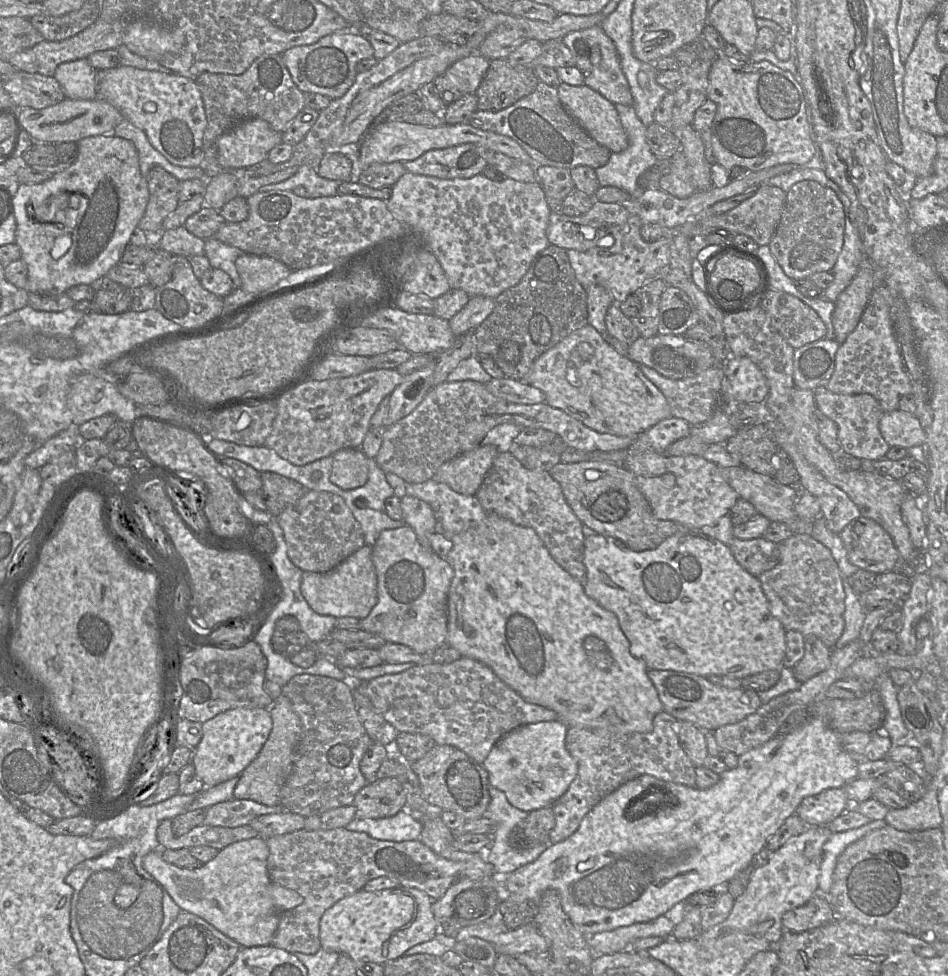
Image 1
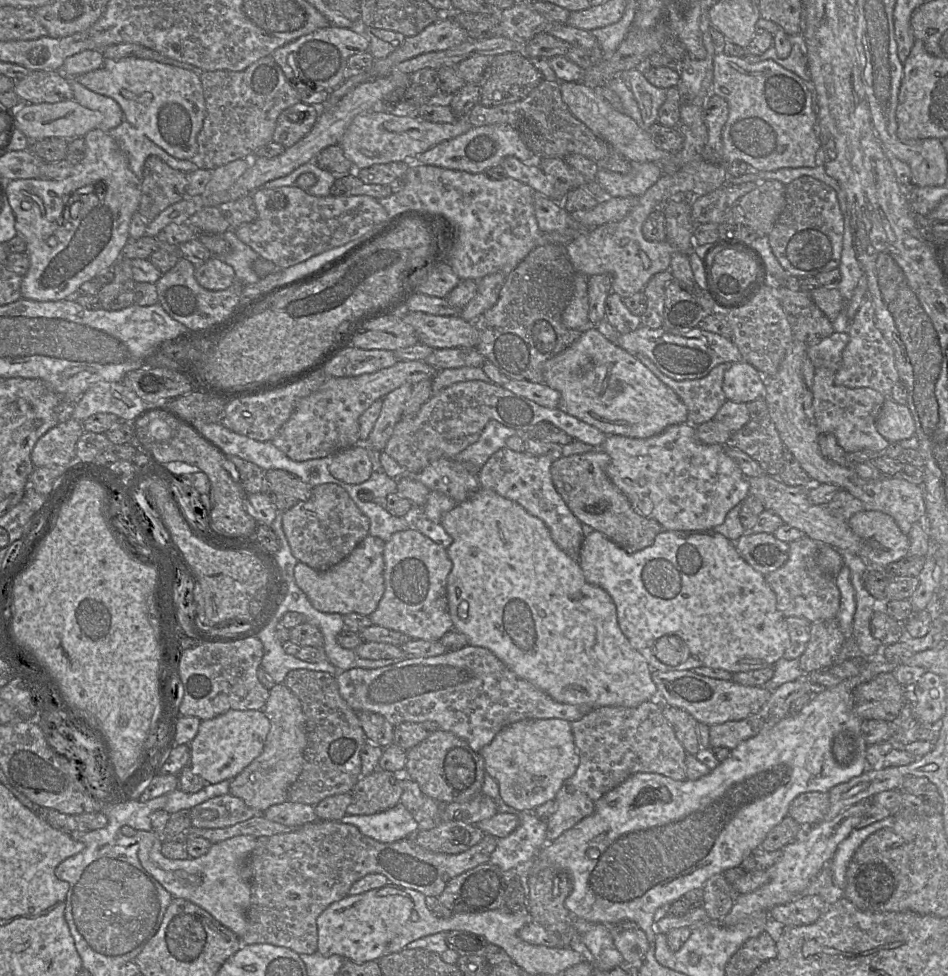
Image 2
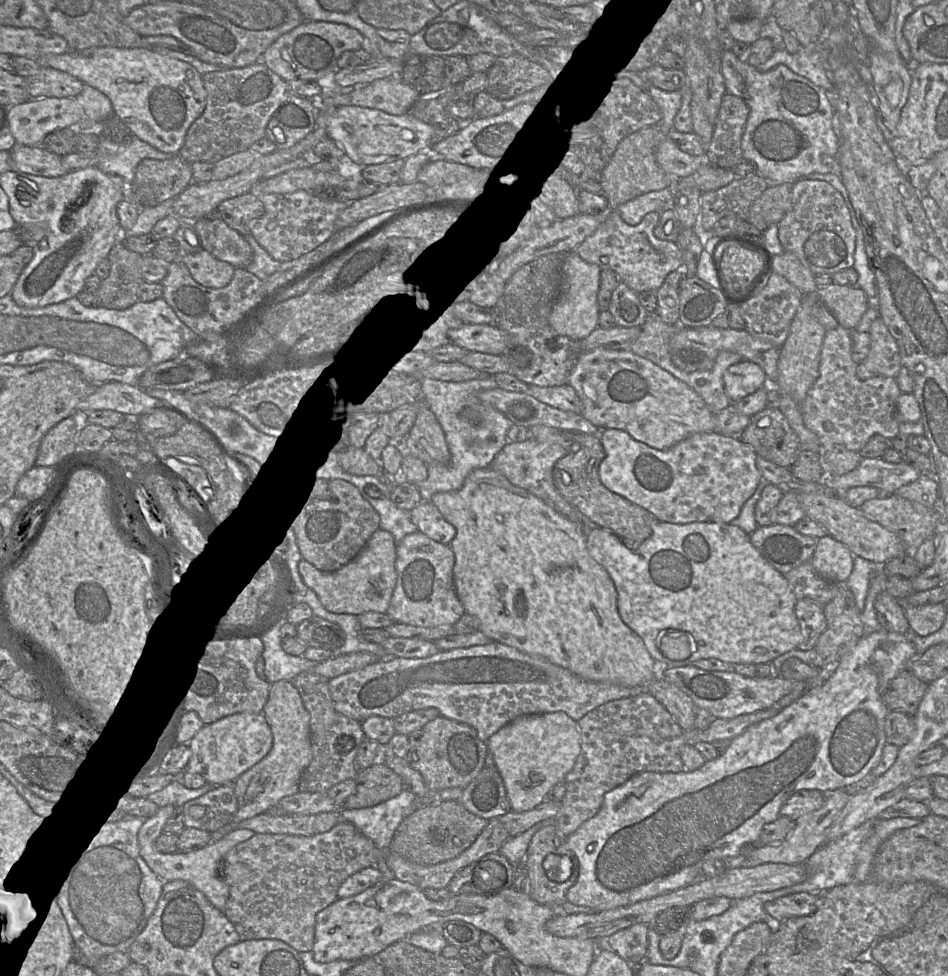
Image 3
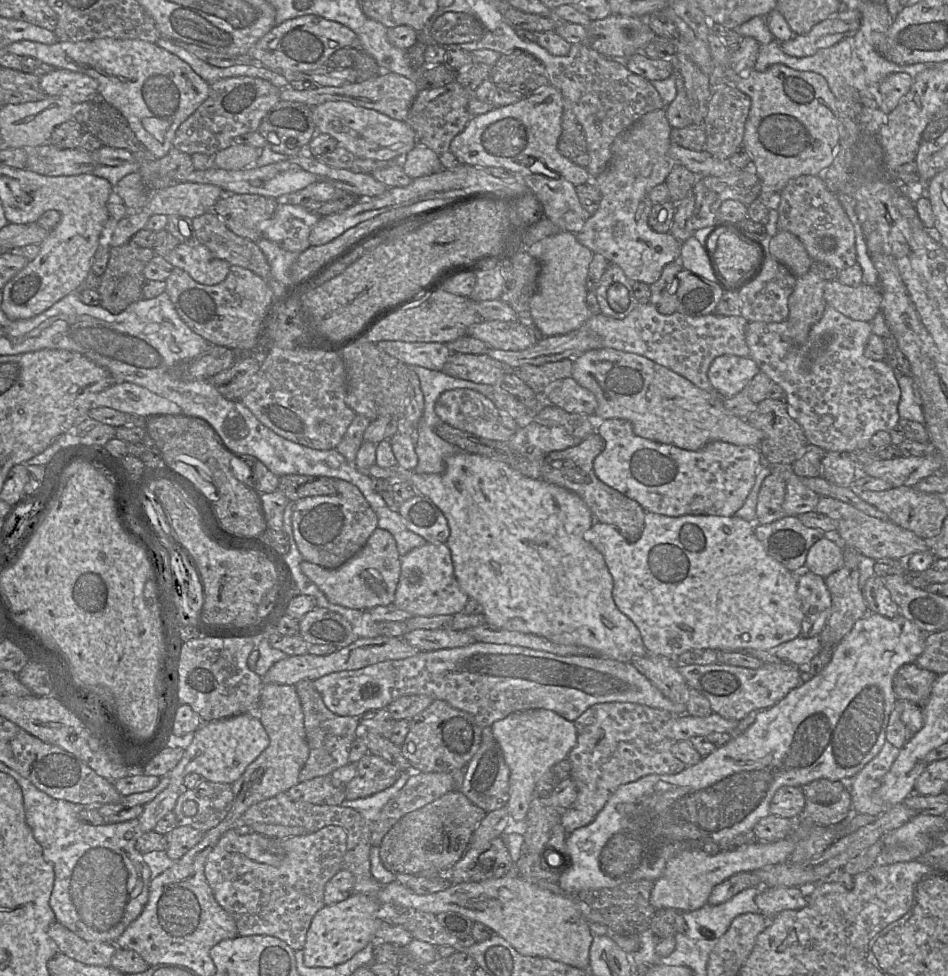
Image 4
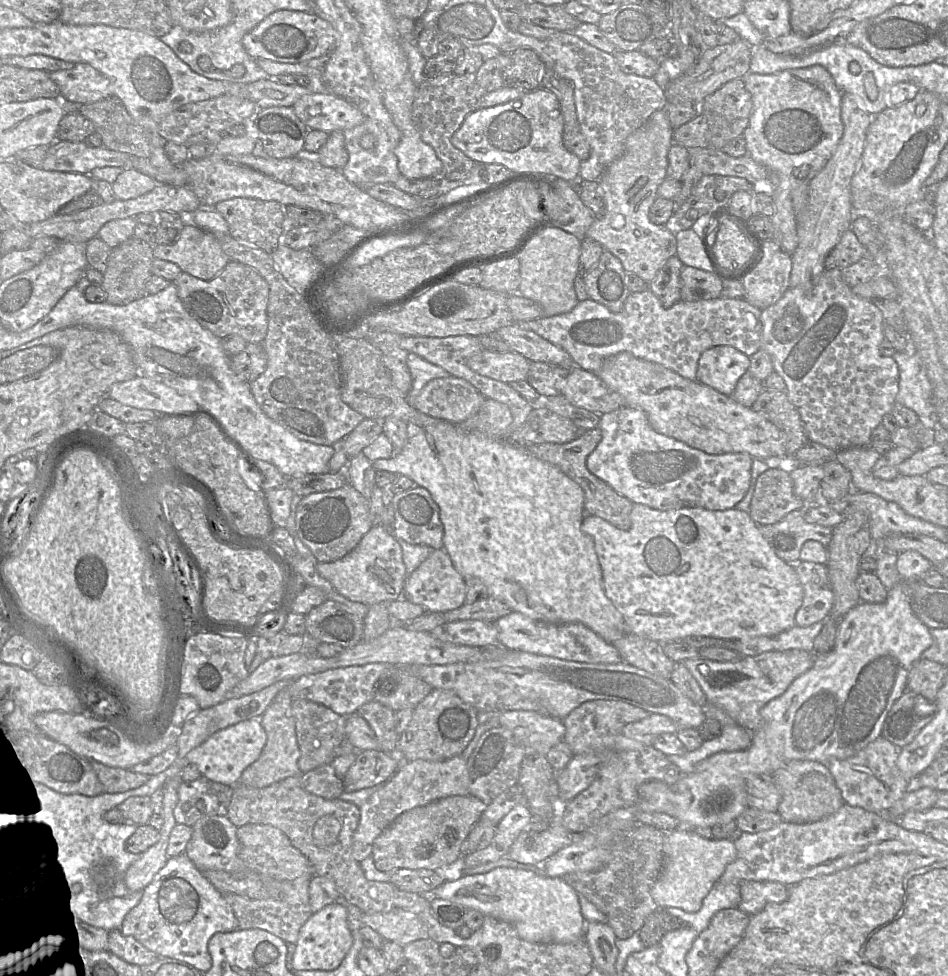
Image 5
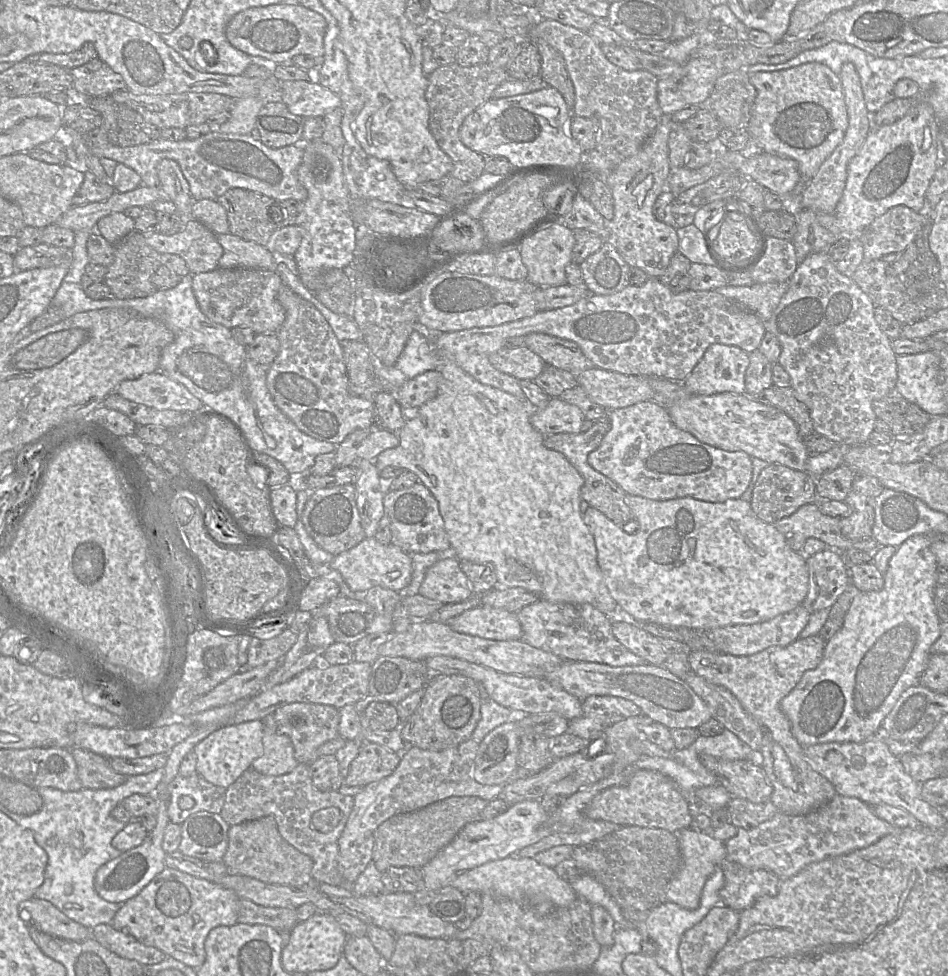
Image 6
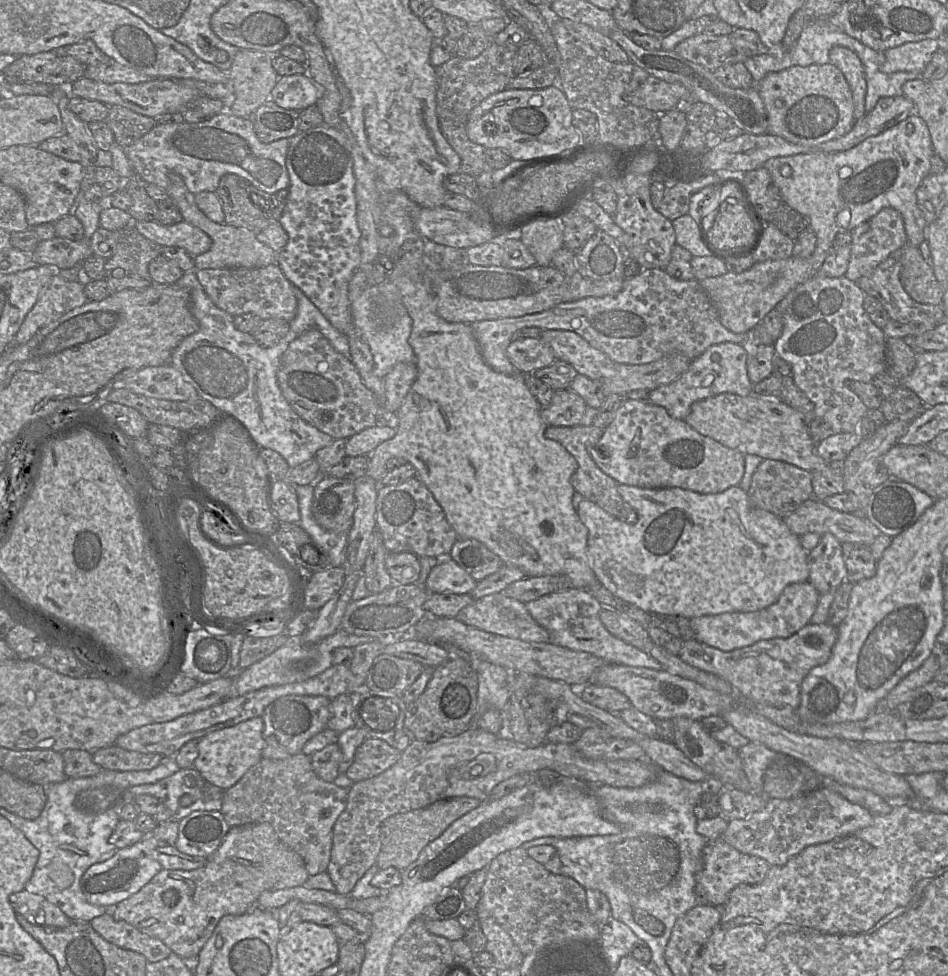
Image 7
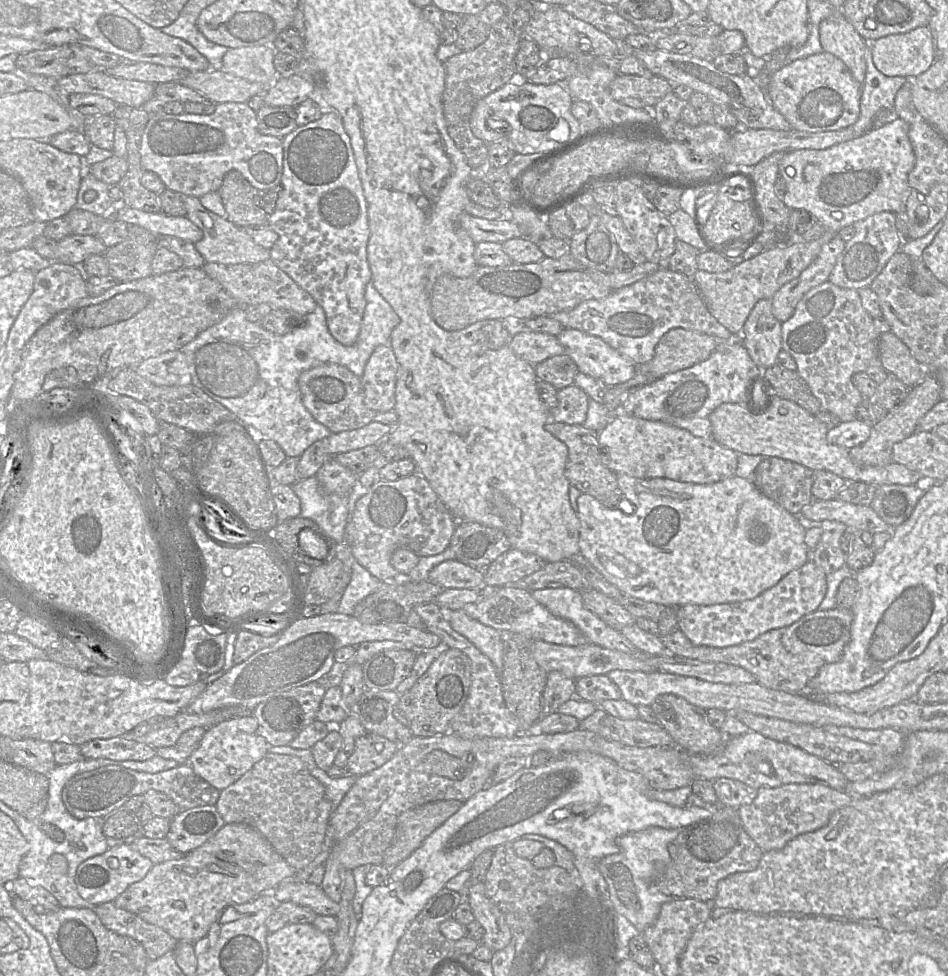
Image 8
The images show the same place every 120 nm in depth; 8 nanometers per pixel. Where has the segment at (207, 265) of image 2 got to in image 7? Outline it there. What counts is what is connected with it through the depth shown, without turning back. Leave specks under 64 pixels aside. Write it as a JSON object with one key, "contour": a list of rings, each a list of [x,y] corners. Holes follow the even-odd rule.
{"contour":[[[132,221],[132,225],[146,238],[161,246],[185,249],[192,257],[208,251],[211,238],[200,228],[185,221],[161,225],[156,221]]]}

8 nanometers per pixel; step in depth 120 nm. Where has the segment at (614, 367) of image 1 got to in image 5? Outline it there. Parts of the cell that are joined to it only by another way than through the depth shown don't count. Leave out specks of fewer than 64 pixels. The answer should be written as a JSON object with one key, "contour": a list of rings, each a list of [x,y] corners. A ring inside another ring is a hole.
{"contour":[[[620,352],[606,358],[596,374],[607,387],[622,396],[625,406],[644,411],[656,432],[692,448],[708,454],[746,452],[759,459],[787,457],[784,434],[764,414],[658,363]]]}

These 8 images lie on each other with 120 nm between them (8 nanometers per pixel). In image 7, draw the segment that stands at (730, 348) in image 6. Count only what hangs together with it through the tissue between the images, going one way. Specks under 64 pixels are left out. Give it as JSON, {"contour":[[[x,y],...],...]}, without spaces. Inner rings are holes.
{"contour":[[[723,342],[710,346],[692,360],[688,370],[678,379],[651,390],[644,397],[651,403],[664,407],[672,417],[684,420],[694,402],[722,393],[748,396],[753,394],[753,385],[748,377],[747,353],[742,344]]]}

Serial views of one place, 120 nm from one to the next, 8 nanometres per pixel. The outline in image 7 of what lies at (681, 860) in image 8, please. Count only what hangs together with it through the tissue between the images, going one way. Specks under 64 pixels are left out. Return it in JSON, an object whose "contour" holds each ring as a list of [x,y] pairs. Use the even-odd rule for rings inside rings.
{"contour":[[[723,837],[708,841],[703,852],[703,868],[696,874],[695,893],[700,902],[721,908],[732,890],[740,884],[758,884],[766,877],[770,864],[763,858],[741,853]]]}

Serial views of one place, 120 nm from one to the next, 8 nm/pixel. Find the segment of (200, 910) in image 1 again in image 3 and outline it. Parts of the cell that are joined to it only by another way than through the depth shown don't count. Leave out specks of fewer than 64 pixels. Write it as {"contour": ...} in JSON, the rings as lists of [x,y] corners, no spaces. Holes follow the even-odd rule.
{"contour":[[[166,805],[160,807],[155,815],[148,818],[140,827],[137,839],[140,849],[140,855],[148,867],[163,881],[183,880],[192,884],[197,890],[202,892],[209,902],[217,909],[224,911],[228,897],[229,889],[221,877],[221,866],[225,855],[237,844],[247,841],[254,832],[249,829],[234,829],[216,842],[209,843],[206,847],[188,853],[175,852],[173,854],[164,854],[156,851],[154,841],[163,833],[163,826],[167,819],[174,812],[175,806]]]}

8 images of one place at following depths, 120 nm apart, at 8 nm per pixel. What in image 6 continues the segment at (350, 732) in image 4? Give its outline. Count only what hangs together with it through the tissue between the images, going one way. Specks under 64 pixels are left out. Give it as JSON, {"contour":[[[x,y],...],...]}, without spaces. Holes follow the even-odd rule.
{"contour":[[[289,703],[272,713],[277,731],[287,735],[294,747],[294,757],[298,763],[310,764],[316,759],[316,750],[325,742],[338,736],[339,709],[330,705],[314,703]]]}

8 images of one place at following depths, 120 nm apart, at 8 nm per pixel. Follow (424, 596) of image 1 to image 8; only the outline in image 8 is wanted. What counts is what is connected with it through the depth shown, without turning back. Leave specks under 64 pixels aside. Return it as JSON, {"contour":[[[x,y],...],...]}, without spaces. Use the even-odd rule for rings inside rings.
{"contour":[[[446,560],[430,571],[427,581],[444,589],[471,589],[483,584],[483,572],[458,560]]]}

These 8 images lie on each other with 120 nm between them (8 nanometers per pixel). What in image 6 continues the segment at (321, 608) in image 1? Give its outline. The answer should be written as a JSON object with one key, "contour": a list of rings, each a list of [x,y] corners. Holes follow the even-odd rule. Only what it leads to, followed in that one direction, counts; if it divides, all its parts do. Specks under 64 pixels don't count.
{"contour":[[[366,537],[353,548],[335,556],[331,567],[342,575],[345,583],[354,592],[366,592],[374,586],[380,586],[404,594],[404,589],[412,579],[410,554],[391,543],[382,544],[374,537]]]}

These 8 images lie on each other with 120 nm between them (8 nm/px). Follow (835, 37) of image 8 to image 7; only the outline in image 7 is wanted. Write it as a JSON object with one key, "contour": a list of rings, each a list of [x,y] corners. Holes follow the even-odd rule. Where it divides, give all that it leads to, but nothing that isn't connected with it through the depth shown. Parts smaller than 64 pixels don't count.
{"contour":[[[835,46],[829,51],[830,63],[843,73],[852,93],[855,121],[865,114],[866,79],[861,60],[856,53],[842,46]]]}

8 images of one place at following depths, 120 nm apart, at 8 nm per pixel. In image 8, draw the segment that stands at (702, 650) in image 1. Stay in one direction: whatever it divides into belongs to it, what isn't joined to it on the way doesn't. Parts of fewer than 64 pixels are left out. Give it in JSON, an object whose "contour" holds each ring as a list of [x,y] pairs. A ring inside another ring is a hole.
{"contour":[[[616,474],[619,488],[624,497],[633,504],[633,512],[628,514],[619,507],[607,508],[593,496],[581,493],[577,499],[577,516],[580,521],[580,553],[591,563],[610,584],[614,585],[624,596],[631,596],[646,602],[667,607],[679,607],[685,604],[715,605],[751,600],[767,589],[776,585],[792,570],[802,567],[811,558],[811,550],[805,543],[807,524],[799,515],[793,515],[773,500],[766,497],[754,483],[736,474],[727,479],[711,483],[696,484],[667,478],[641,479],[627,474]]]}

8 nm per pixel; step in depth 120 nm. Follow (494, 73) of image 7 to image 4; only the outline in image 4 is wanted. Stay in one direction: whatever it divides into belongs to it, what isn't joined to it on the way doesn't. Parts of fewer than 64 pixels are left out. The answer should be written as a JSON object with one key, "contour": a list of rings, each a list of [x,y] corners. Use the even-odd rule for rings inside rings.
{"contour":[[[456,80],[440,88],[421,90],[413,101],[406,122],[416,134],[416,143],[433,150],[443,169],[453,169],[460,163],[450,151],[450,143],[461,133],[471,116],[467,110],[469,99],[474,96]]]}

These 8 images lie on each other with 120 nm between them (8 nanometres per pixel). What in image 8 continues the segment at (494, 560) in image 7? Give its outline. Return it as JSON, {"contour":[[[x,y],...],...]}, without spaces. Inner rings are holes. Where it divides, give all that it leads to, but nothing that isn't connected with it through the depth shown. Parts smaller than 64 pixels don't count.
{"contour":[[[458,522],[449,546],[455,553],[455,560],[481,570],[511,548],[503,531],[476,522]]]}

